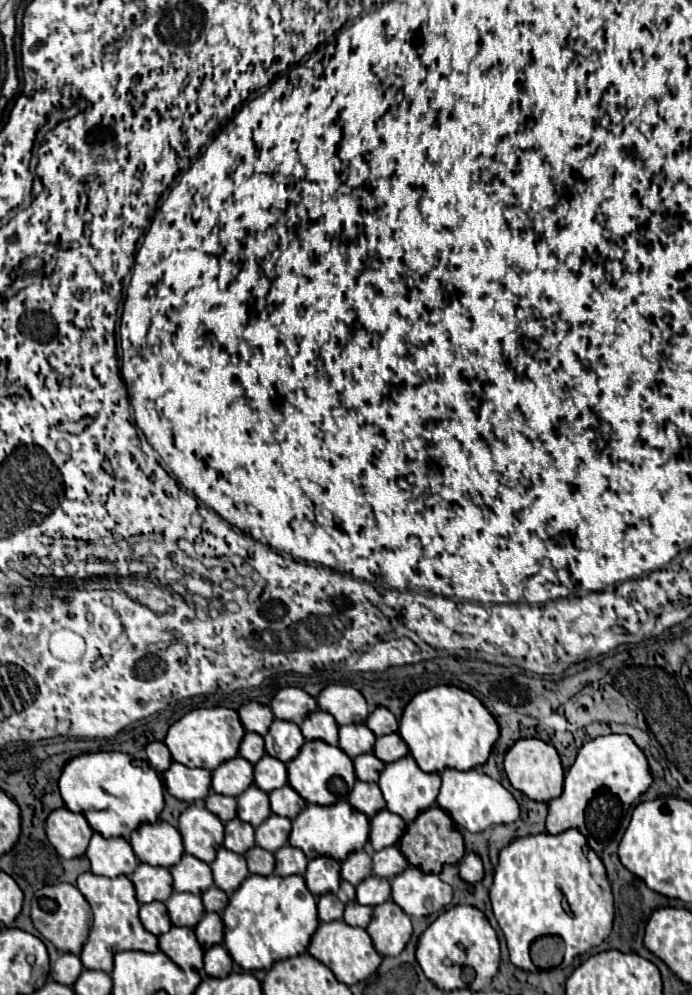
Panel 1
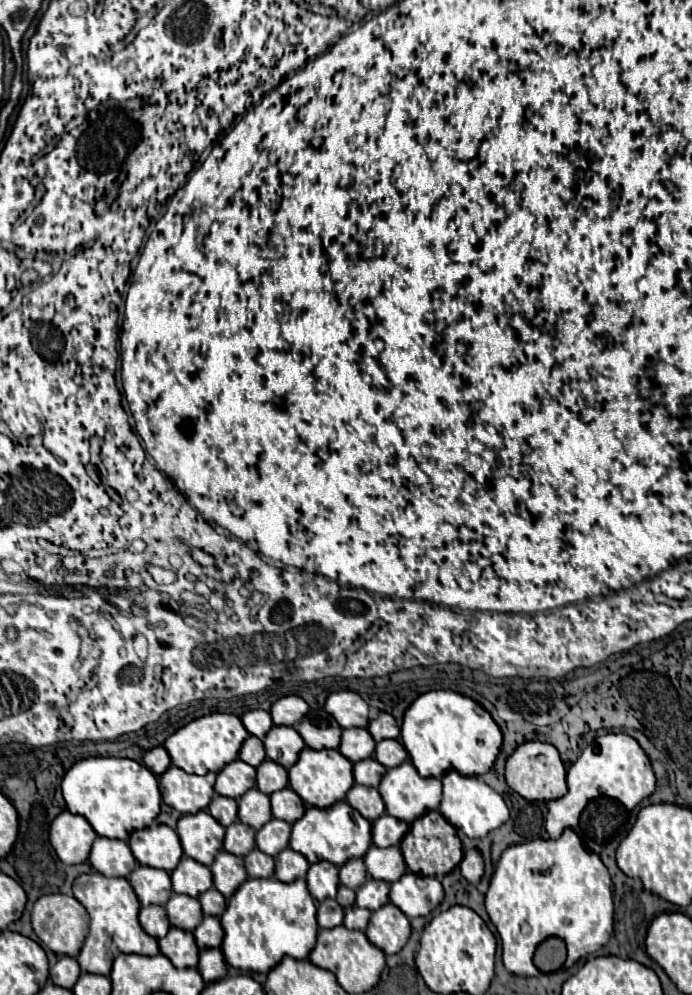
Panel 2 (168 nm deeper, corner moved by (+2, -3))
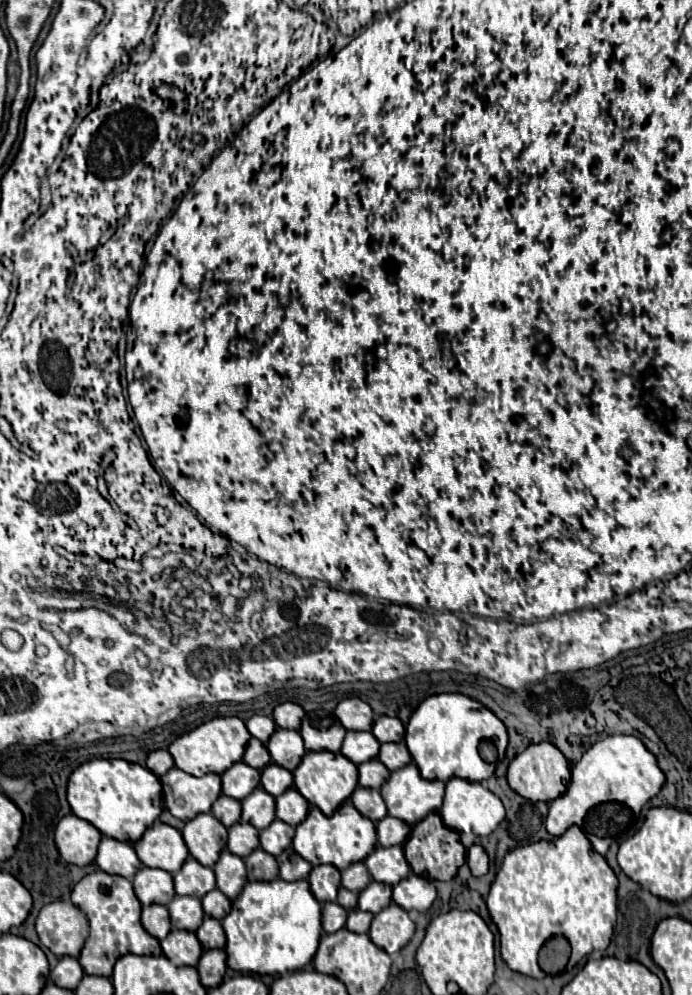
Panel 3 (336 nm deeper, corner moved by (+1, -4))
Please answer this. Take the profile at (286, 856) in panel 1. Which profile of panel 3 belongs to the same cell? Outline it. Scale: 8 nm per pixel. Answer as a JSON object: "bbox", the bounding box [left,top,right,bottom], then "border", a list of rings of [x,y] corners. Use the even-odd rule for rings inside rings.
{"bbox":[278,847,312,881],"border":[[[288,847],[286,851],[282,851],[278,857],[278,867],[280,867],[280,877],[284,881],[300,881],[300,879],[308,879],[312,865],[302,859],[292,847]]]}

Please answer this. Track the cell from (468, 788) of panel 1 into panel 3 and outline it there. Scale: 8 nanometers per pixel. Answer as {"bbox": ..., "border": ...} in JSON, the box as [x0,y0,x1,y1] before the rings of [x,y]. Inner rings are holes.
{"bbox":[440,779,506,837],"border":[[[450,779],[446,783],[446,795],[444,795],[444,805],[440,809],[440,815],[450,829],[459,833],[472,831],[474,835],[484,837],[484,835],[490,835],[502,823],[502,819],[506,817],[506,811],[502,801],[482,783],[470,783],[466,779]]]}

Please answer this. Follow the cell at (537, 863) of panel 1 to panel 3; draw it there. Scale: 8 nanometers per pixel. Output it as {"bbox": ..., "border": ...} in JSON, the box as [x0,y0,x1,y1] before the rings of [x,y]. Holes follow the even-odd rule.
{"bbox":[486,825,618,979],"border":[[[572,825],[564,835],[556,839],[538,841],[538,843],[508,851],[490,887],[490,893],[486,897],[491,920],[496,923],[500,933],[502,959],[512,971],[541,979],[546,974],[538,967],[538,961],[536,961],[538,951],[544,945],[544,941],[554,935],[562,935],[570,943],[571,955],[566,966],[567,971],[572,970],[584,955],[596,949],[604,951],[610,945],[610,939],[614,933],[614,921],[616,921],[616,909],[618,909],[616,889],[618,889],[618,879],[614,871],[608,867],[606,859],[592,849],[592,843],[576,825]]]}

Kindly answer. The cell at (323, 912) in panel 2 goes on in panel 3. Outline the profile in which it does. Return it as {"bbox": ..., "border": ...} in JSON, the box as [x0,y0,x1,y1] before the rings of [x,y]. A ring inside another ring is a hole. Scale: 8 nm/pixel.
{"bbox":[322,903,346,933],"border":[[[324,903],[322,905],[322,929],[326,933],[336,933],[346,925],[346,909],[338,903]]]}

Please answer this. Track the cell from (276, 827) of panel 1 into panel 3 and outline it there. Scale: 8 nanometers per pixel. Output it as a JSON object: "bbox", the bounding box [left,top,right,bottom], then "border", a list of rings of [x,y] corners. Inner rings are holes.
{"bbox":[260,819,294,857],"border":[[[274,819],[266,829],[260,831],[260,847],[266,853],[276,857],[286,847],[290,847],[292,837],[294,837],[294,827],[284,823],[284,821],[280,821],[280,819]]]}

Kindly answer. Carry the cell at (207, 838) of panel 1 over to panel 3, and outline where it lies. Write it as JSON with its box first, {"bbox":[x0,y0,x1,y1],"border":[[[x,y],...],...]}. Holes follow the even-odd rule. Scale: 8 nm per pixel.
{"bbox":[182,813,228,867],"border":[[[202,813],[186,821],[182,837],[190,855],[196,861],[200,861],[206,867],[214,867],[220,857],[220,851],[226,847],[228,831],[212,813]]]}

